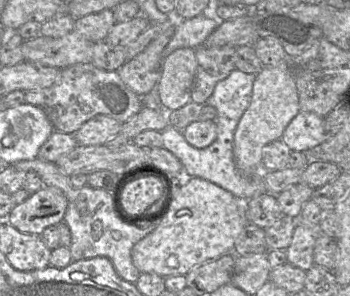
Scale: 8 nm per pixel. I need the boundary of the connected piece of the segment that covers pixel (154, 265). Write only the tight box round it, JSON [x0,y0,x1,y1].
[132,179,247,278]

